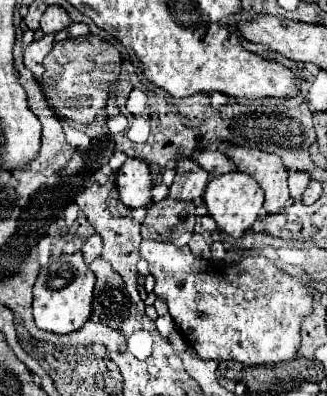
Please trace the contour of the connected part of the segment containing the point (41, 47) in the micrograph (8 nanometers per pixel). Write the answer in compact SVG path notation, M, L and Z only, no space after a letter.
M44 35L38 41L32 41L30 45L26 45L24 49L24 65L34 73L34 77L40 77L44 73L42 67L42 59L50 53L54 45L54 35Z

